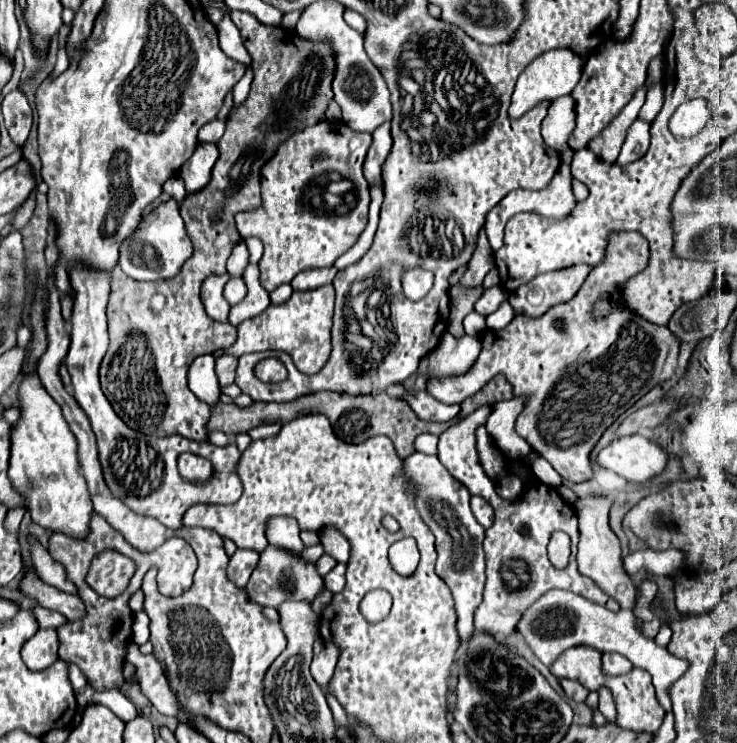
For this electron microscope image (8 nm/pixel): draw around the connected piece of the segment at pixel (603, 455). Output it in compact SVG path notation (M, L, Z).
M635 434L613 440L599 452L597 464L625 476L631 482L647 482L667 466L667 452L649 436Z

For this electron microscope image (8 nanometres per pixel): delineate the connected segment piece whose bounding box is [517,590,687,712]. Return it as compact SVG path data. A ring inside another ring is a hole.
M551 590L545 596L541 596L521 618L517 630L523 634L535 656L549 666L563 650L571 646L579 646L589 642L591 648L599 650L601 654L605 652L617 652L623 654L625 658L631 660L635 668L643 668L653 676L653 686L657 690L657 698L665 712L671 712L671 698L669 698L669 688L675 680L679 680L685 670L687 662L681 658L675 658L673 654L667 652L667 648L657 646L653 640L641 636L635 624L635 614L631 610L619 610L617 614L589 602L583 596L577 596L573 592L563 592L563 590Z

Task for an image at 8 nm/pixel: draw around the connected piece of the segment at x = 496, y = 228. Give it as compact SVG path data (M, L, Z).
M561 164L549 185L543 188L543 190L513 190L513 192L509 192L509 194L487 214L485 230L487 230L487 236L489 236L489 242L491 242L493 251L496 252L503 246L503 230L505 230L507 220L509 220L511 216L519 214L519 212L535 210L535 212L539 212L539 214L543 214L543 216L549 216L549 218L563 218L563 216L567 216L577 203L575 196L573 196L572 179L570 165Z

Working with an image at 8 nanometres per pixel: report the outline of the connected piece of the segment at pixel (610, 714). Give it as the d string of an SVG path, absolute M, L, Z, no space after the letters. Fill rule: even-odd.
M601 687L598 690L599 703L598 709L610 723L615 723L617 711L610 690L606 687Z

